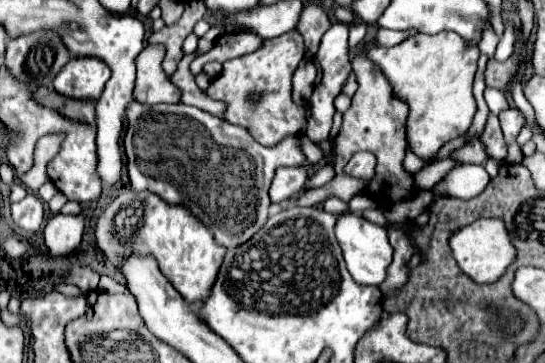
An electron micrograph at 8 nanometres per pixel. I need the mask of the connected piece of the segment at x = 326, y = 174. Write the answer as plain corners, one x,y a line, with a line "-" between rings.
325,163
323,168
321,168
313,178
309,178
309,182
307,182
307,190
309,190
309,188
317,188
317,186
327,184
333,176
335,176
335,170
333,170
328,163

